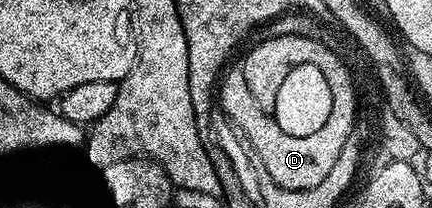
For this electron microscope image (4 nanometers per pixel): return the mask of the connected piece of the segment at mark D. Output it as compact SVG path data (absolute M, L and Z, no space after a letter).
M335 63L324 66L329 81L329 91L333 97L329 121L325 121L325 125L321 125L317 133L309 133L309 137L293 137L285 133L281 125L277 125L272 112L261 109L261 105L253 101L253 93L249 91L249 85L245 85L242 70L230 71L228 70L222 76L217 87L217 103L222 114L226 115L228 120L238 128L251 147L257 149L257 157L261 157L261 165L265 165L269 177L273 177L277 185L294 191L313 189L337 163L337 157L340 157L339 148L351 130L352 89L348 76L339 71Z

